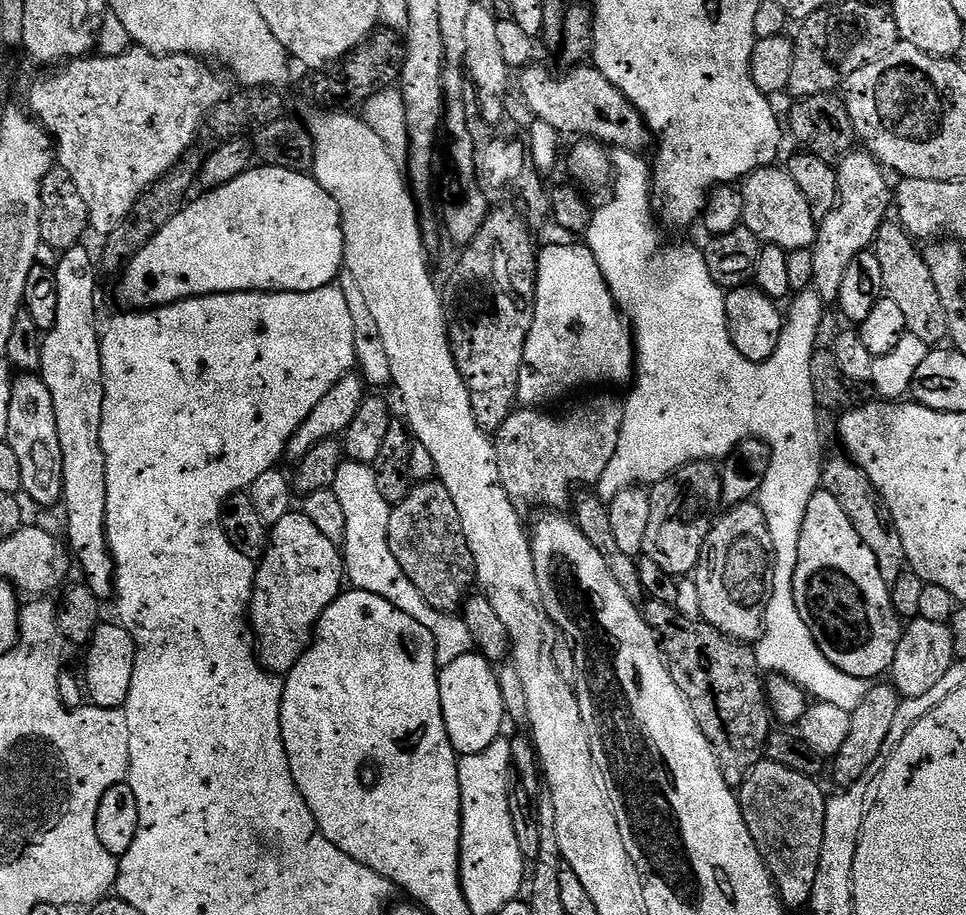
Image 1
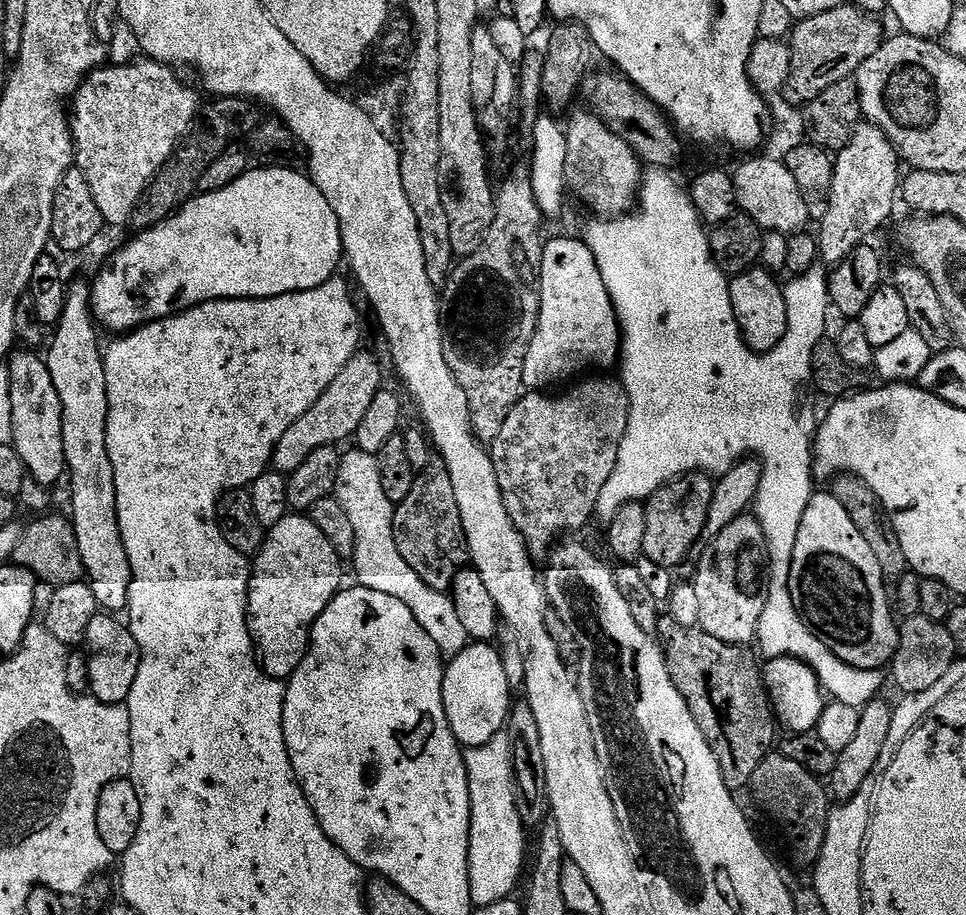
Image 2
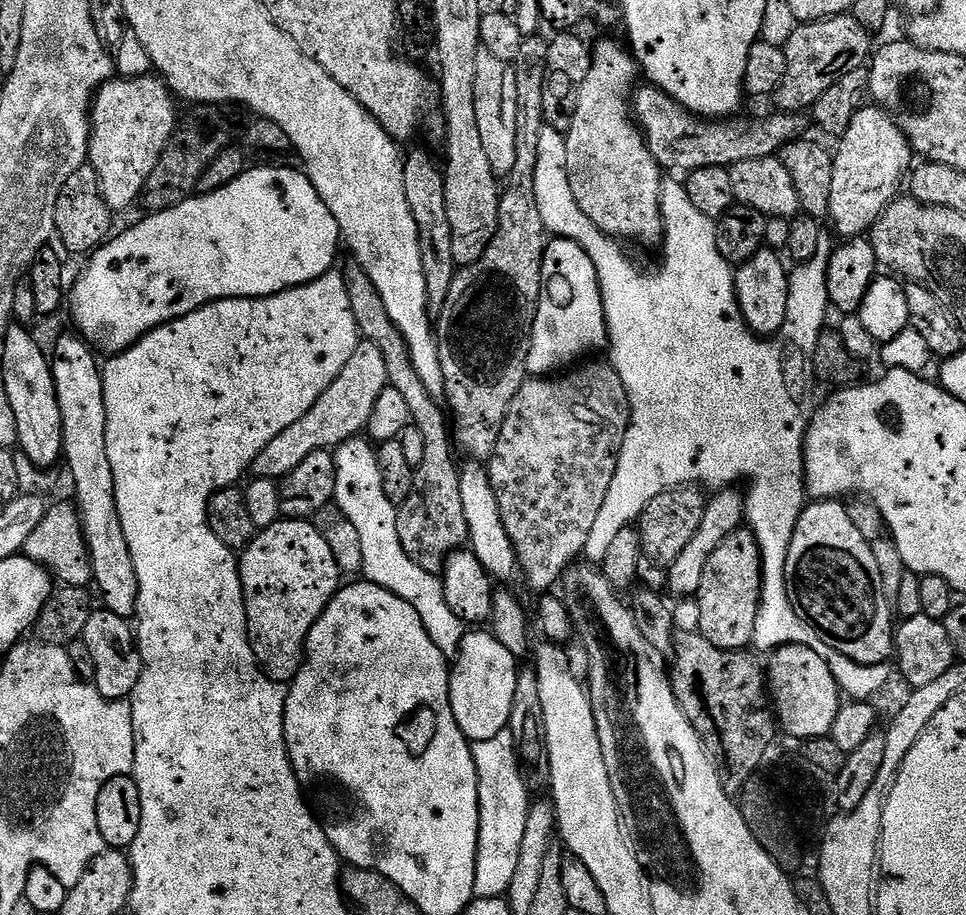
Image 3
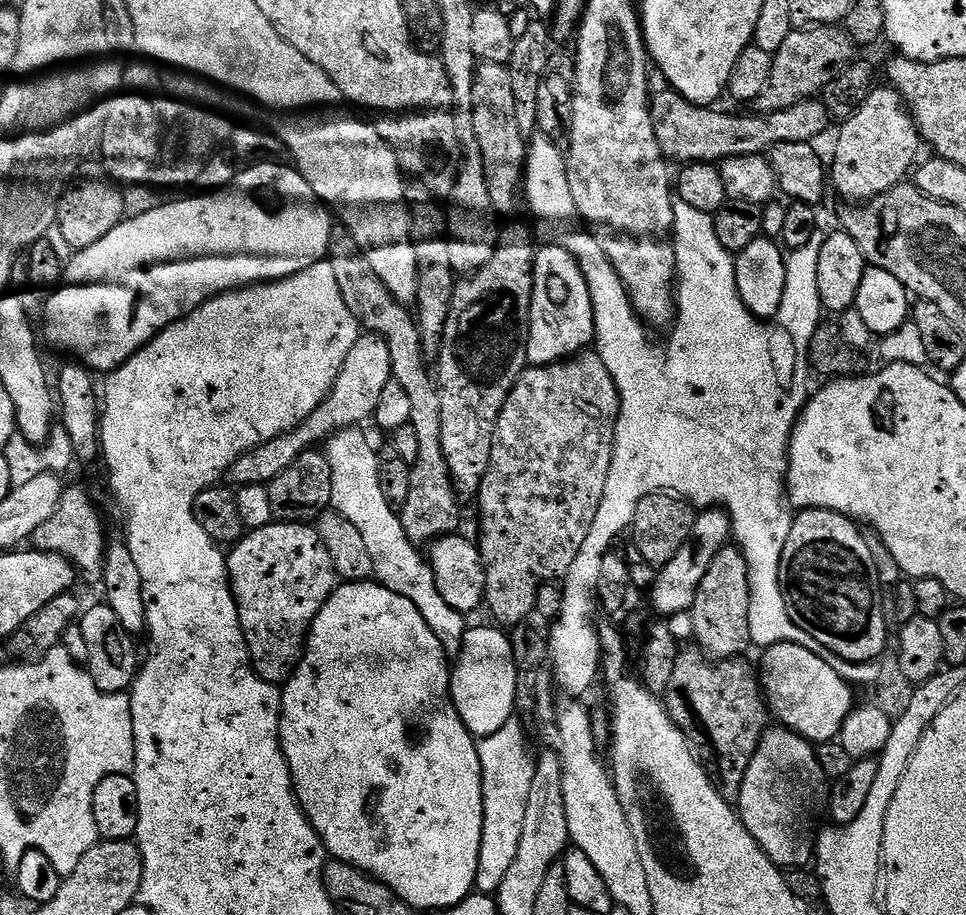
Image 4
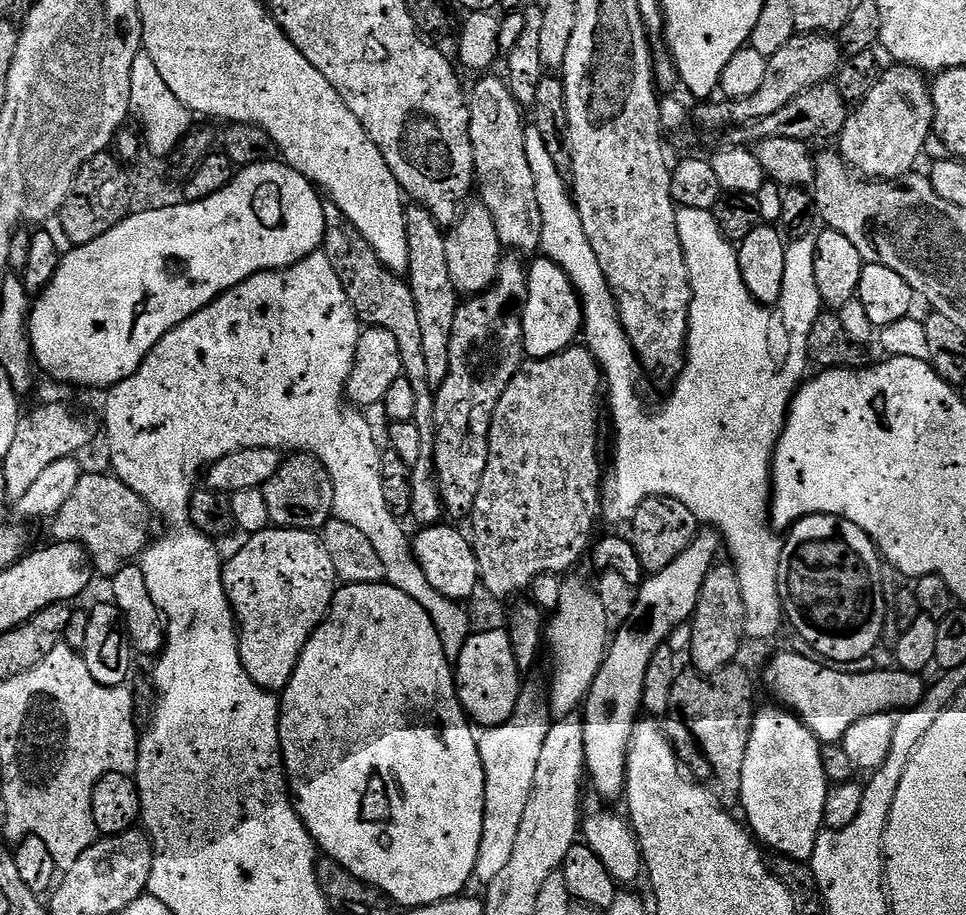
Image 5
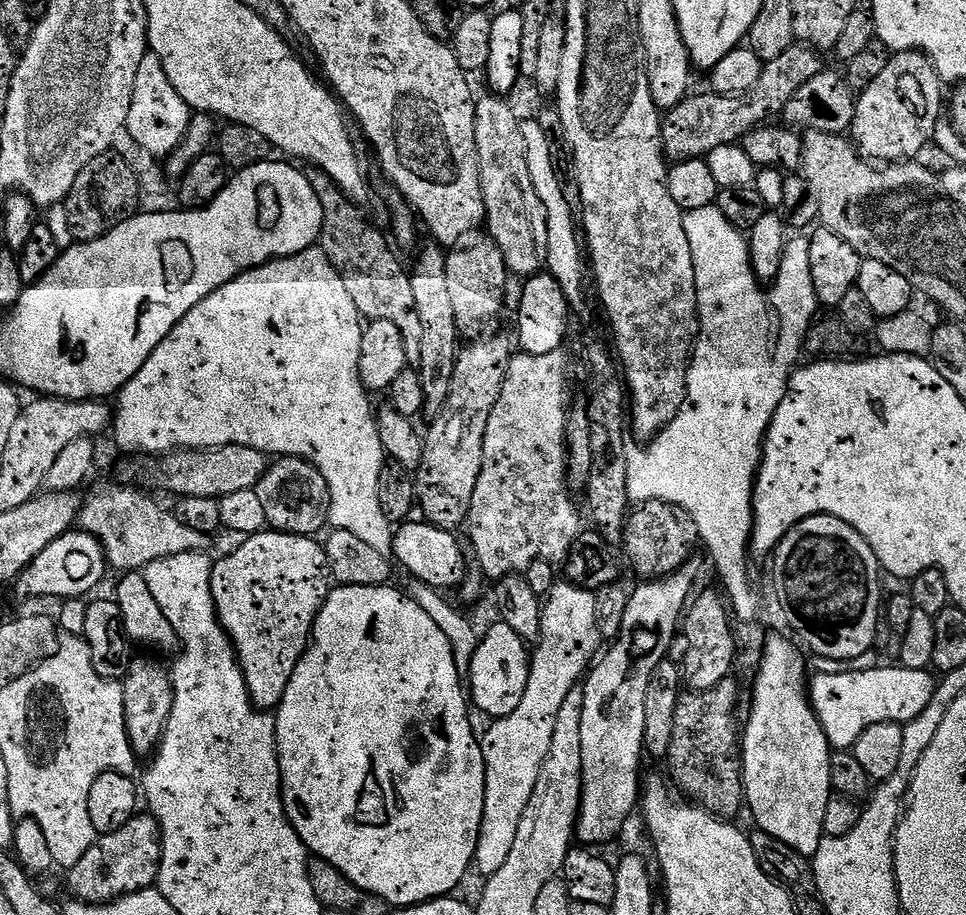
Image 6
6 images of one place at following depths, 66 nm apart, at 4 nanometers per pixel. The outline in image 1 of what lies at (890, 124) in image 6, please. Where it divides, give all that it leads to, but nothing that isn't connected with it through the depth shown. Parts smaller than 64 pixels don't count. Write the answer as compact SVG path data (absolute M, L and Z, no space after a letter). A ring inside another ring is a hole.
M853 150L839 161L836 168L838 194L836 209L819 221L814 254L814 290L826 302L840 299L842 278L850 262L860 252L869 251L876 243L878 230L889 219L888 208L893 207L894 192L888 188L885 169L879 160L867 150Z

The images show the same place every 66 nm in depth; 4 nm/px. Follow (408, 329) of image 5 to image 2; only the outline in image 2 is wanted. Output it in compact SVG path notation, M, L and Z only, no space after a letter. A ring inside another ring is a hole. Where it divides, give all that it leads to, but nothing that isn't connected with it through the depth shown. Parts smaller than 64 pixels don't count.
M438 458L416 473L414 486L401 504L391 513L390 535L398 546L398 554L406 558L406 566L430 586L430 590L447 593L454 578L469 567L468 543L462 526L462 514L458 514L458 502L454 499L454 485L450 482L450 470Z

